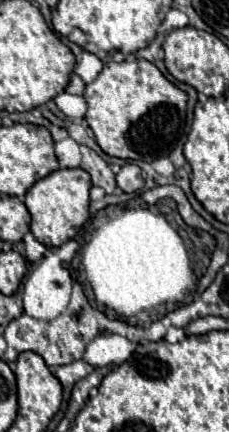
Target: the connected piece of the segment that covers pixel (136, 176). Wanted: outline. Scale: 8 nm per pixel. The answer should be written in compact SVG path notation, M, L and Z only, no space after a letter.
M124 164L122 170L116 174L116 182L128 194L140 192L144 188L144 178L142 178L142 172L136 164Z

